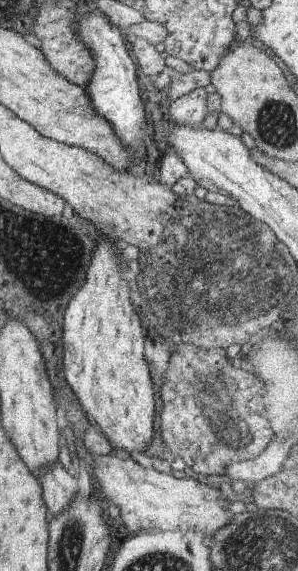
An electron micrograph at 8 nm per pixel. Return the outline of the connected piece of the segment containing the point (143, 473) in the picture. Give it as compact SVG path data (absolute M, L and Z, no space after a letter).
M102 455L94 460L94 475L100 485L98 493L101 492L103 499L106 497L110 505L114 504L120 509L120 517L131 533L137 534L151 529L165 532L178 530L184 533L198 531L198 533L206 533L207 537L211 539L232 521L232 515L234 515L231 510L227 509L230 500L222 495L220 489L194 478L177 479L170 473L145 468L132 459L123 461L116 456Z

